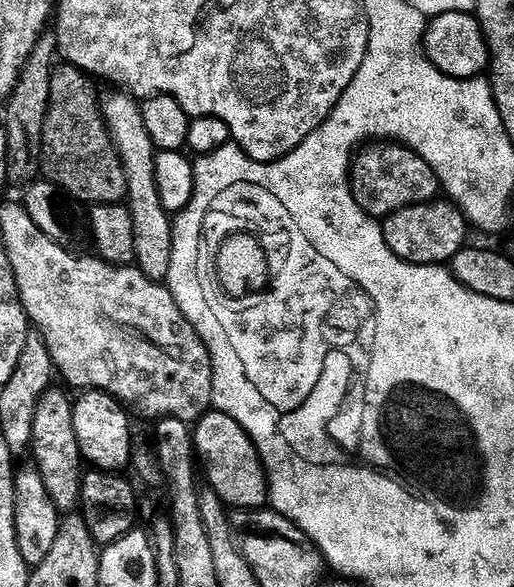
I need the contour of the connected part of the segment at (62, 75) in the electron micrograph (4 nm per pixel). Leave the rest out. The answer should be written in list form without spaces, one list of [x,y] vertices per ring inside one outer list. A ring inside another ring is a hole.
[[[67,62],[57,63],[52,69],[49,108],[41,142],[42,168],[47,179],[85,206],[119,205],[128,195],[124,164],[108,134],[98,96],[96,100],[87,79],[81,69]]]

